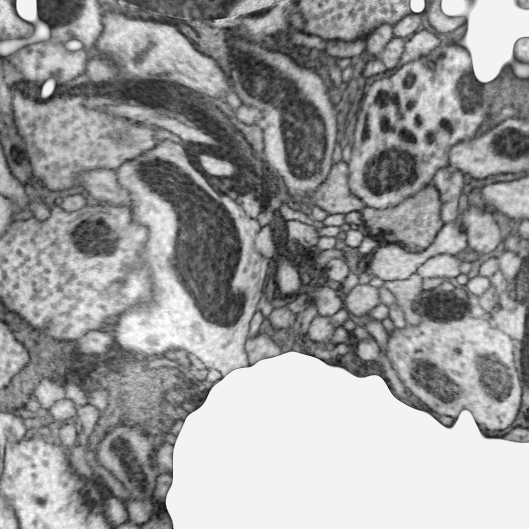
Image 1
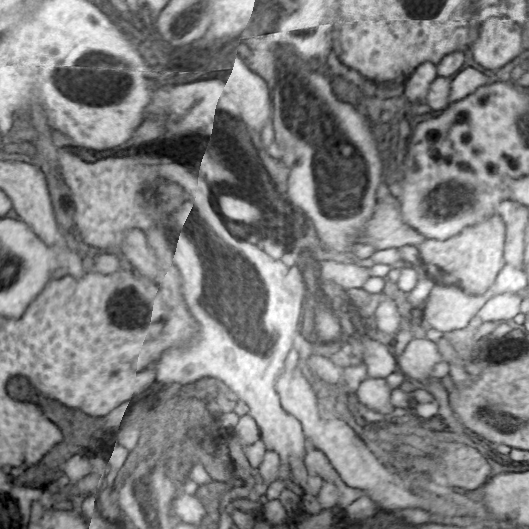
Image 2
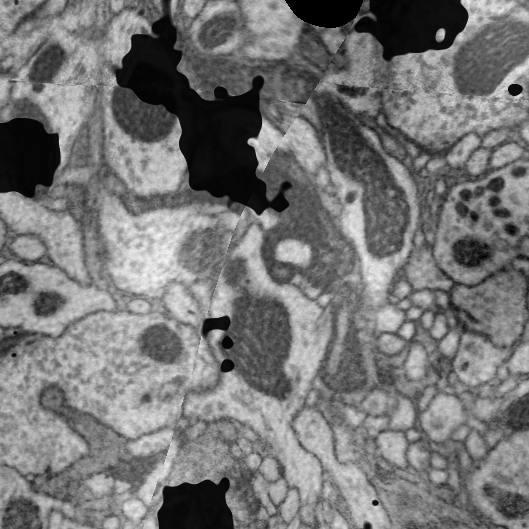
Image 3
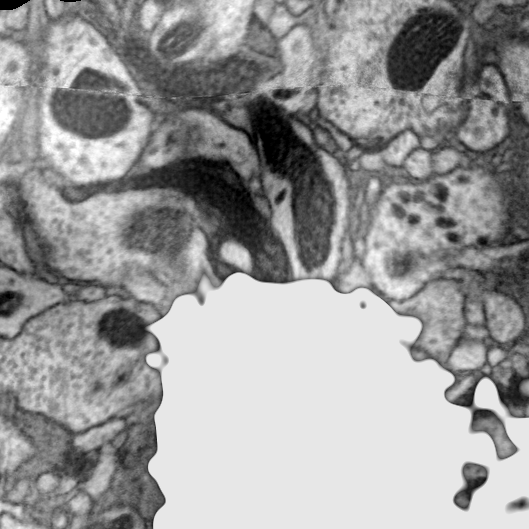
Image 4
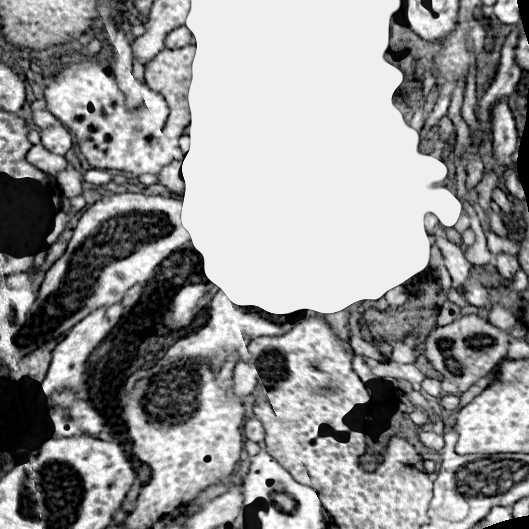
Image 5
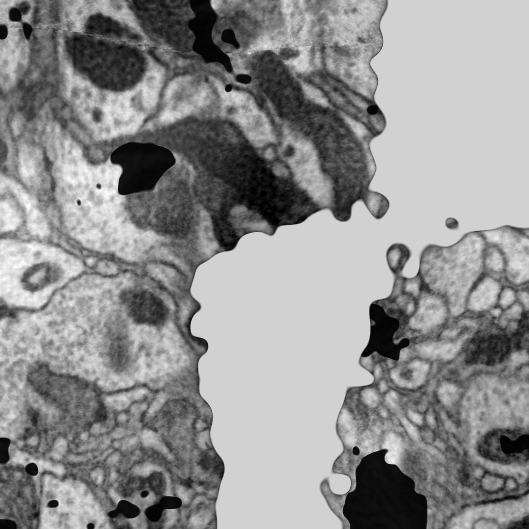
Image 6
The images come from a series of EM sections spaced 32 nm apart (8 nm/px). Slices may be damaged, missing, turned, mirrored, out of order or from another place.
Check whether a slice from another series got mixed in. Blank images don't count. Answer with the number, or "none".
none

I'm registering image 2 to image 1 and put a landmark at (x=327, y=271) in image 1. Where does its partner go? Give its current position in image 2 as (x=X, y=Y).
(x=375, y=321)

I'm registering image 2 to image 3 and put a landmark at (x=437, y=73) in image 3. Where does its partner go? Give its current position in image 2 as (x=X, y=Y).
(x=384, y=0)

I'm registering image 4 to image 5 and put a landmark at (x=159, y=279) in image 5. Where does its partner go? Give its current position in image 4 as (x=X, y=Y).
(x=268, y=236)

